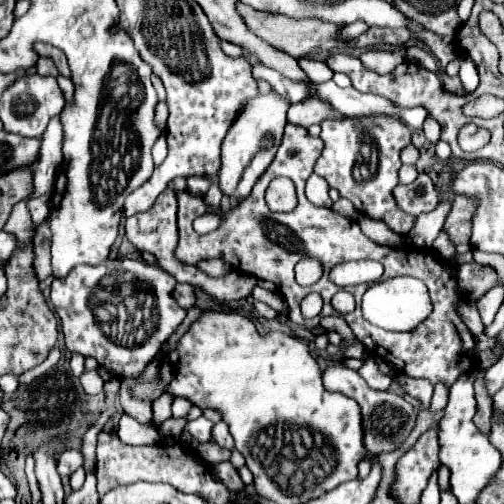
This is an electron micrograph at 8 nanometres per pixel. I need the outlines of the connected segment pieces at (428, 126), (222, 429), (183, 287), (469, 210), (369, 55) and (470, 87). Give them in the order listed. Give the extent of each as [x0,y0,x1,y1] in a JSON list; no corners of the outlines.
[[423,116,441,143],[212,421,234,451],[173,283,196,309],[442,197,474,255],[360,49,404,75],[460,55,478,93]]

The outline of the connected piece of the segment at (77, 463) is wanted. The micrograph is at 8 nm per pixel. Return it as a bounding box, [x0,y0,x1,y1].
[58,449,82,477]

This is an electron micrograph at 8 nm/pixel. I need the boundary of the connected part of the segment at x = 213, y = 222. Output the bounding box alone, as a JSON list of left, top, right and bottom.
[194,215,220,233]

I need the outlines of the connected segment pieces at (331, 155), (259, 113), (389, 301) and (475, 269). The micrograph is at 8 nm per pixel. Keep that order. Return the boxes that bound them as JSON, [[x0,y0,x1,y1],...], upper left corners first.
[[314,115,416,237],[220,91,290,199],[362,277,432,331],[458,263,500,299]]

